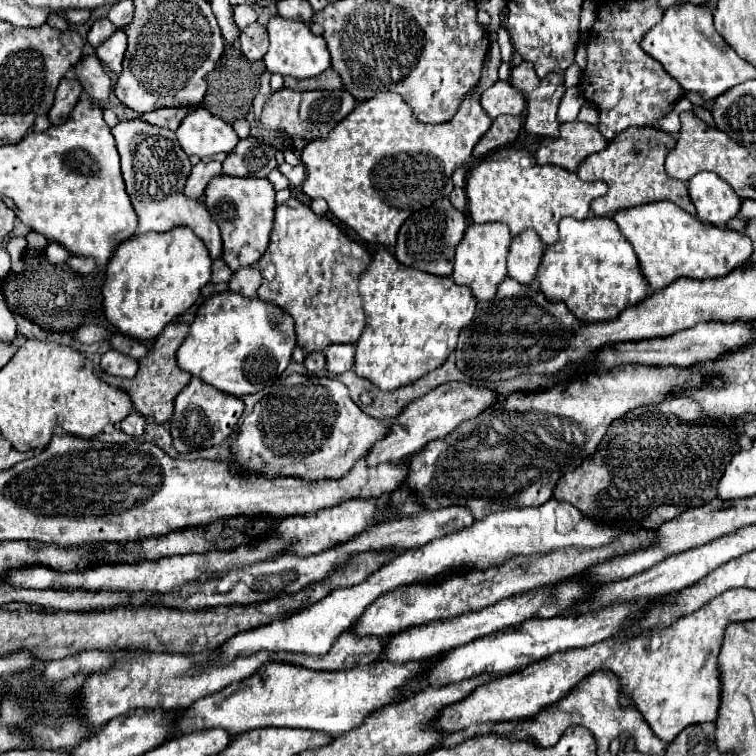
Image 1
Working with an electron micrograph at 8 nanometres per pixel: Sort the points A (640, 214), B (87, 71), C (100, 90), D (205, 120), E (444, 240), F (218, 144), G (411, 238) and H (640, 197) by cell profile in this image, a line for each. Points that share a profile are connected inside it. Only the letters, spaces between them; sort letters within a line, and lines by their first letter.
A
B C
D F
E G
H

